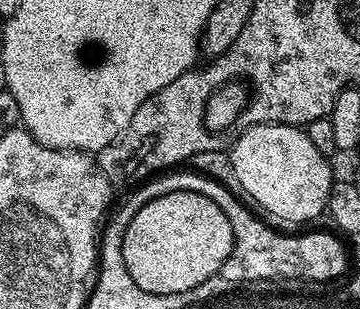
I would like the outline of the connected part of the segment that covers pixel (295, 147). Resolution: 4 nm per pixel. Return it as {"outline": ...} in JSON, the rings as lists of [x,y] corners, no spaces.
{"outline":[[[259,125],[243,130],[241,137],[230,148],[230,156],[234,163],[234,175],[238,175],[238,183],[246,187],[246,191],[256,200],[257,206],[265,209],[272,217],[280,221],[293,221],[300,225],[303,221],[312,221],[319,213],[328,208],[328,196],[332,190],[334,174],[328,164],[329,158],[323,157],[310,143],[307,132],[294,125]]]}

